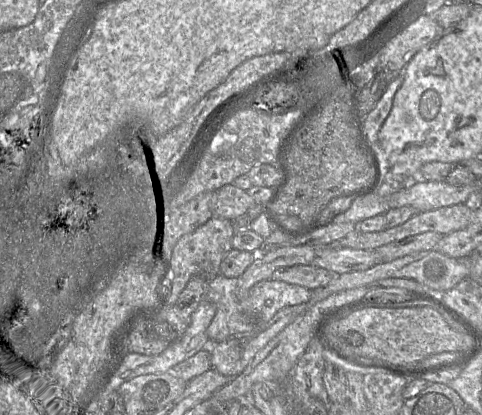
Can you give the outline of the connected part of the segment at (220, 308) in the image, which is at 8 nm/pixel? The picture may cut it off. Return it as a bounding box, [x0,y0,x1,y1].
[206,275,312,344]

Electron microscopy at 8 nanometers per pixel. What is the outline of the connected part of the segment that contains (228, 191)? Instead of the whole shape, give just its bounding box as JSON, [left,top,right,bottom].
[213,184,256,221]

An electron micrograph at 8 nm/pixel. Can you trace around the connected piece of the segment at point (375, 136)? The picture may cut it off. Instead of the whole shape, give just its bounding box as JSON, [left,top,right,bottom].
[363,74,404,145]

